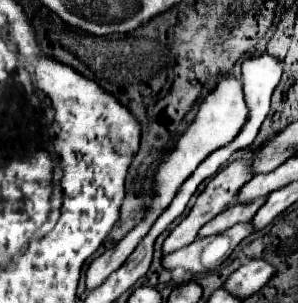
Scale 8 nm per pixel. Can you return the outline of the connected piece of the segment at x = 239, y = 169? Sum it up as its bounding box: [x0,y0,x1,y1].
[162,157,252,255]

